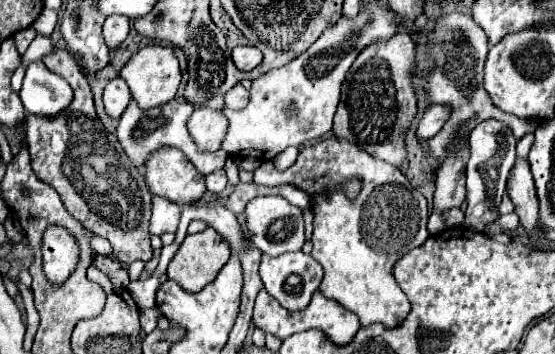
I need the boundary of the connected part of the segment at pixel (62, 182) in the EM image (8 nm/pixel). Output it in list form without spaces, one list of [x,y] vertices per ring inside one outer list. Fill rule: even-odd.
[[[56,47],[54,53],[46,55],[42,61],[48,69],[54,69],[54,73],[62,75],[70,83],[70,87],[74,89],[74,101],[54,119],[36,115],[26,117],[26,139],[34,173],[40,181],[58,191],[68,213],[76,217],[84,225],[84,229],[110,241],[116,261],[124,265],[130,265],[138,259],[150,261],[152,245],[148,221],[152,193],[144,183],[142,171],[132,165],[116,135],[106,131],[106,127],[98,119],[90,85],[72,55],[66,49]],[[86,185],[92,191],[90,197],[84,197]]]

